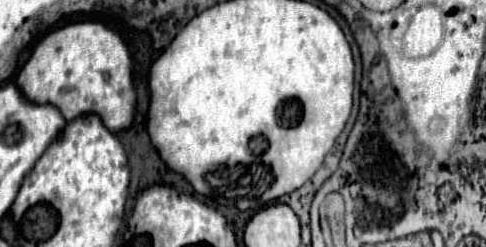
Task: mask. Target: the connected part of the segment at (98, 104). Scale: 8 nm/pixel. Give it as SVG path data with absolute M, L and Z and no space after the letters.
M95 21L73 23L43 37L19 71L17 87L31 103L55 105L67 121L83 113L95 113L115 133L127 129L135 115L135 87L127 45L117 33Z

